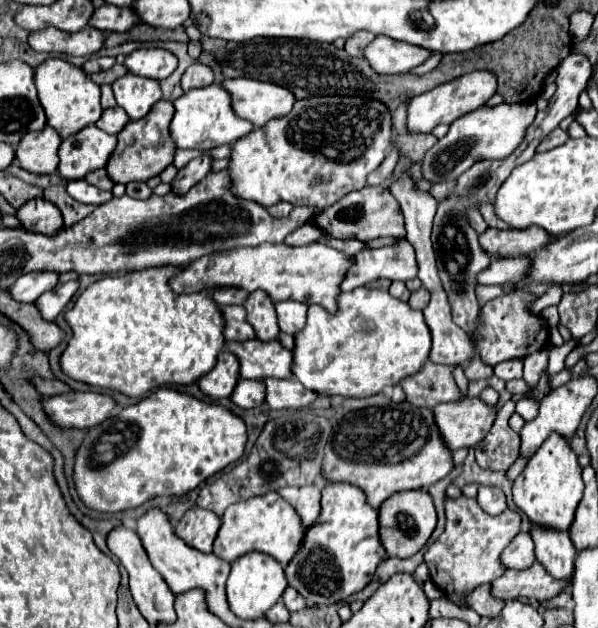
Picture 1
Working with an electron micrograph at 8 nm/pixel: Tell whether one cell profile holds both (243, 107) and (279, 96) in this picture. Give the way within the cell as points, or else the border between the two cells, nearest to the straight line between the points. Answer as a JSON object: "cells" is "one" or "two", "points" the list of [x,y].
{"cells":"one","points":[[261,103]]}

